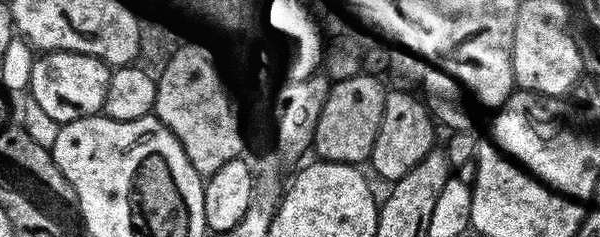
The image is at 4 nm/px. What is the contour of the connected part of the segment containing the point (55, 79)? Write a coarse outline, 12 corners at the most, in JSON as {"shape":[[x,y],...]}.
{"shape":[[76,52],[32,61],[27,91],[58,125],[103,109],[109,69]]}

